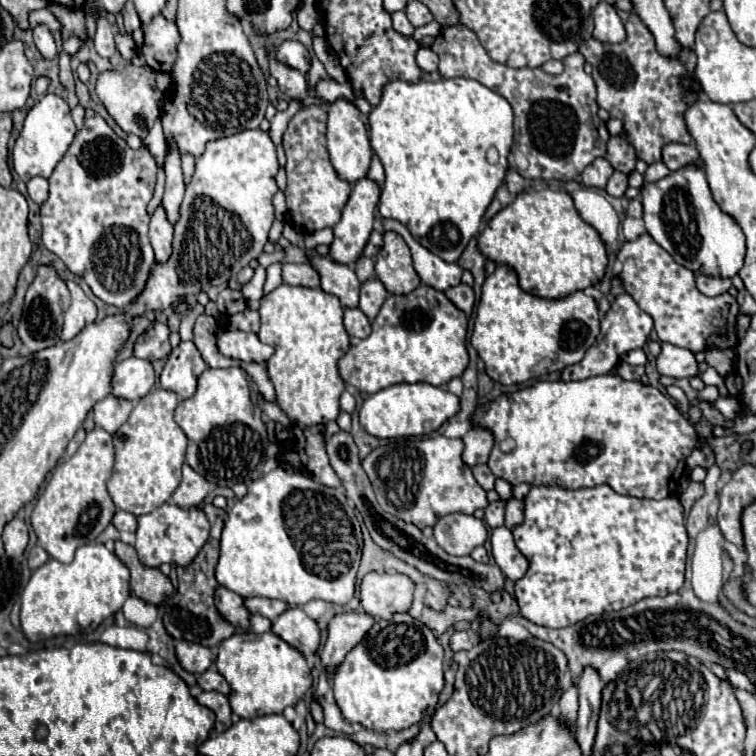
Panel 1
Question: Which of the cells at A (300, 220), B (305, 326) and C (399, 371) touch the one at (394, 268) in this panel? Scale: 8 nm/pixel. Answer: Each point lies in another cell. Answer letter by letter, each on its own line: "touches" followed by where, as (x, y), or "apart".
A: apart
B: apart
C: touches (406, 293)

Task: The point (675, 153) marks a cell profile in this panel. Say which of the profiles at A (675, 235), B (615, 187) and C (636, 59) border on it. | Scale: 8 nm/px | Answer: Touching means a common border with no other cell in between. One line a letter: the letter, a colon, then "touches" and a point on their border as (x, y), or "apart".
A: touches (686, 165)
B: apart
C: touches (673, 142)

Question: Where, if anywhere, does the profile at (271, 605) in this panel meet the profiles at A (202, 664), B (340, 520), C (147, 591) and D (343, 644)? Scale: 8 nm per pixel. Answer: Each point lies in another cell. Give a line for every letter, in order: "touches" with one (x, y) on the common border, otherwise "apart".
A: apart
B: touches (269, 598)
C: apart
D: apart

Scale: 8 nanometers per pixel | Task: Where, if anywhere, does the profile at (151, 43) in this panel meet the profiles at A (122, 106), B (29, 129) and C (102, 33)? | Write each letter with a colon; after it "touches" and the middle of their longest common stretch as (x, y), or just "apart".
A: touches (152, 68)
B: apart
C: apart

